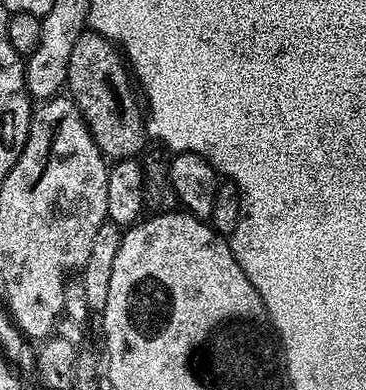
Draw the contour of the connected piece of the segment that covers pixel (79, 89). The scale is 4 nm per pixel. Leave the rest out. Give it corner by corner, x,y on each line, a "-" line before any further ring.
92,30
81,33
71,50
71,62
67,62
65,83
68,95
79,106
99,150
110,161
136,157
146,147
146,117
139,100
137,105
137,100
133,97
134,85
131,83
130,69
108,35
100,36

